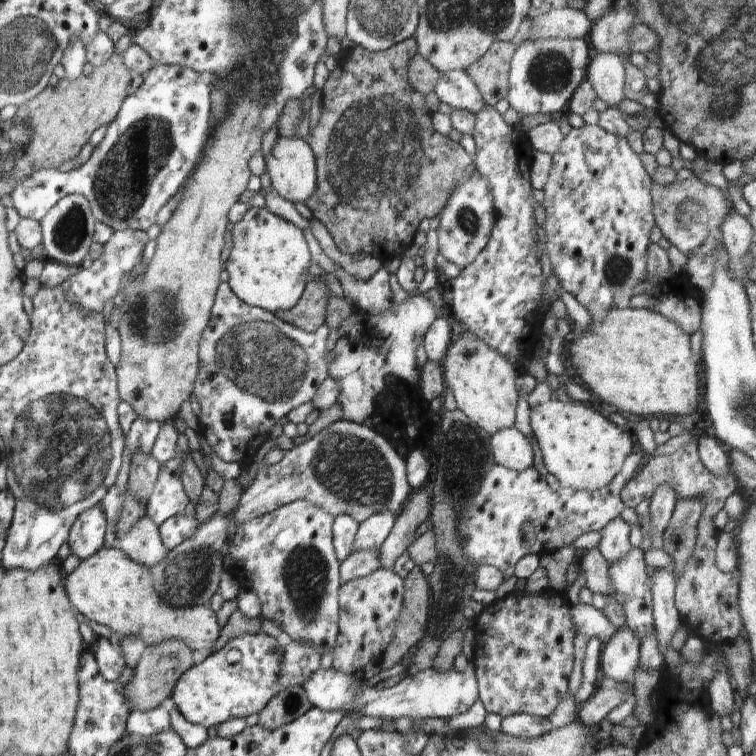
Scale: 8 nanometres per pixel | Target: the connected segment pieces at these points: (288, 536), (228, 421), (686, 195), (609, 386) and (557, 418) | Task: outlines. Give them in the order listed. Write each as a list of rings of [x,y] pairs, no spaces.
[[[308,500],[290,502],[273,512],[237,524],[232,533],[230,548],[233,568],[230,572],[241,581],[241,585],[254,590],[260,596],[262,616],[278,625],[292,641],[308,642],[320,654],[334,649],[340,615],[339,590],[340,562],[334,552],[333,523],[335,517],[324,508],[310,504]]]
[[[222,283],[215,296],[215,302],[212,306],[210,320],[208,322],[208,327],[204,330],[202,338],[199,344],[199,362],[200,368],[198,370],[196,381],[193,386],[193,395],[200,403],[202,407],[202,416],[198,418],[199,429],[201,435],[208,441],[210,449],[216,452],[216,456],[224,462],[237,462],[240,466],[246,467],[253,463],[258,450],[262,445],[267,442],[271,436],[274,436],[278,431],[278,423],[281,418],[288,415],[293,409],[300,407],[303,403],[312,402],[314,396],[318,394],[318,386],[326,380],[328,377],[328,362],[326,356],[331,349],[332,340],[334,338],[334,333],[332,333],[330,326],[328,324],[323,324],[318,330],[314,332],[305,332],[292,324],[288,324],[284,320],[277,318],[276,314],[269,312],[268,310],[263,310],[259,307],[249,306],[246,302],[242,302],[236,297],[236,294],[232,292],[232,288],[228,286],[227,283]]]
[[[693,175],[688,180],[674,181],[672,184],[653,184],[652,206],[654,206],[655,226],[670,241],[671,246],[678,248],[682,254],[690,256],[698,250],[708,238],[720,239],[722,222],[730,212],[736,212],[730,197],[720,192],[716,186],[706,186],[702,180]]]
[[[624,308],[622,310],[612,309],[606,314],[606,318],[602,322],[593,322],[591,326],[586,330],[575,330],[572,331],[571,337],[567,339],[567,352],[570,357],[572,366],[575,366],[580,380],[588,386],[590,394],[598,396],[600,400],[604,400],[604,403],[612,404],[616,406],[618,411],[627,411],[630,414],[636,414],[638,416],[652,416],[655,418],[658,414],[666,414],[666,416],[684,416],[684,414],[690,414],[696,410],[698,402],[703,401],[703,388],[702,388],[702,377],[701,377],[701,362],[699,356],[695,356],[691,350],[690,334],[682,332],[682,328],[678,324],[674,324],[672,320],[664,318],[660,312],[651,309],[642,308]]]
[[[551,399],[530,408],[530,421],[544,455],[544,466],[548,473],[556,476],[561,487],[590,491],[603,489],[620,472],[624,460],[632,452],[628,432],[622,432],[600,412],[593,410],[590,404]]]

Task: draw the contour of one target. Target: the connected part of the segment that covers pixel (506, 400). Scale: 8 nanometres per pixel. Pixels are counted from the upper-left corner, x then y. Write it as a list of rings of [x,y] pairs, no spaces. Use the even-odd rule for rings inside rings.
[[[467,330],[451,343],[442,363],[446,387],[452,389],[452,396],[465,416],[491,436],[498,430],[515,426],[515,414],[519,400],[516,389],[514,361],[492,350],[482,338]]]

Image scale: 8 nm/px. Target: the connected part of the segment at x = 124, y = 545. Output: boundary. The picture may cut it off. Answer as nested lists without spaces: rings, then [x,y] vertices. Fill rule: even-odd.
[[[147,515],[140,518],[122,538],[115,541],[115,545],[137,564],[149,568],[158,564],[169,550],[162,543],[159,527]]]

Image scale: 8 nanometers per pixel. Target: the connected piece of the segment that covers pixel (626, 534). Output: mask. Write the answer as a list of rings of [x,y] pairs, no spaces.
[[[621,517],[604,526],[597,550],[609,564],[618,564],[632,550],[631,527]]]

